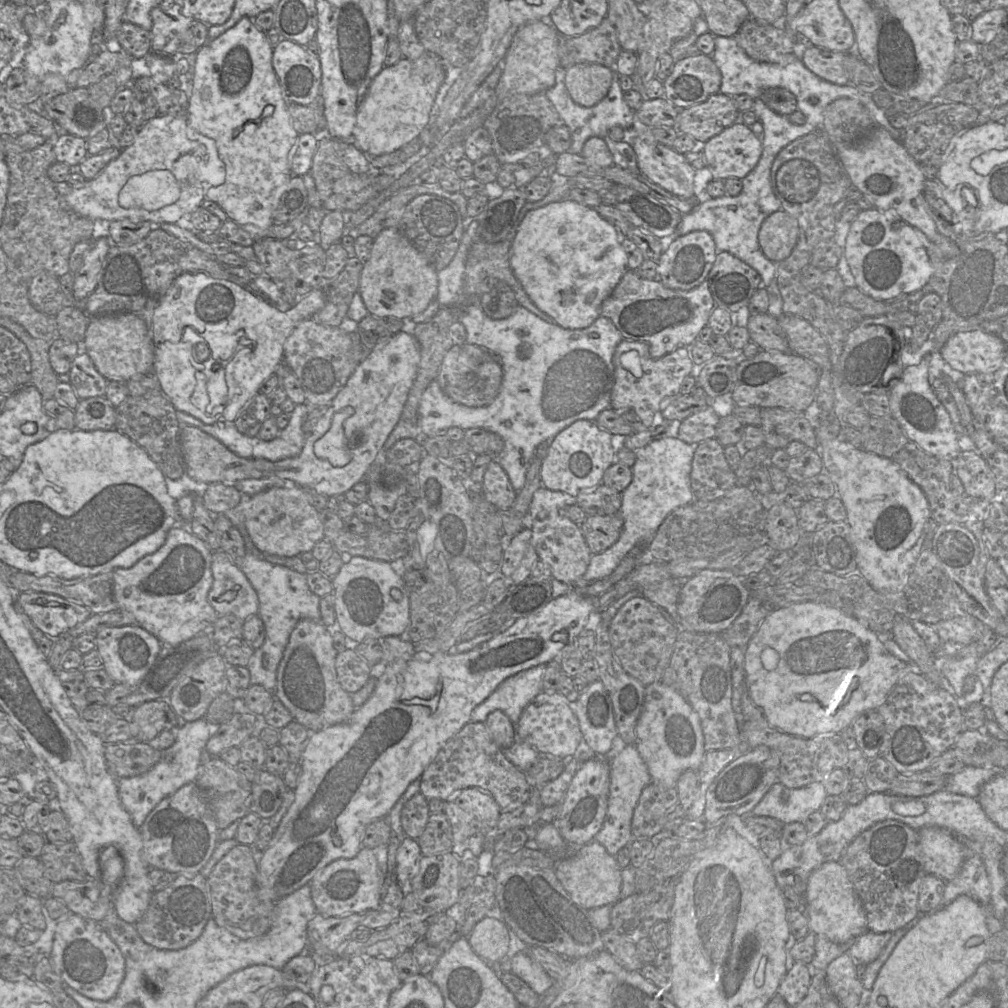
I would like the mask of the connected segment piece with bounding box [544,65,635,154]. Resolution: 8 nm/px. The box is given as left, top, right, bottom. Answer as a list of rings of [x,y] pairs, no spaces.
[[[559,65],[556,72],[555,85],[544,93],[571,133],[571,146],[567,152],[571,154],[580,154],[584,143],[590,137],[599,137],[603,139],[603,136],[607,136],[608,130],[614,126],[621,127],[622,129],[629,129],[632,127],[635,112],[623,99],[623,91],[620,88],[618,77],[618,72],[614,71],[611,87],[602,101],[593,107],[582,107],[570,98],[564,83],[565,69]]]

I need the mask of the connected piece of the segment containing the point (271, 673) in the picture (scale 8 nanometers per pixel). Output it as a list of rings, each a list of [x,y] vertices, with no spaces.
[[[248,552],[238,567],[257,593],[259,599],[258,615],[263,621],[266,631],[263,645],[254,650],[246,666],[250,673],[250,685],[261,685],[274,693],[277,670],[293,629],[302,619],[321,621],[320,597],[310,590],[305,574],[258,559]]]

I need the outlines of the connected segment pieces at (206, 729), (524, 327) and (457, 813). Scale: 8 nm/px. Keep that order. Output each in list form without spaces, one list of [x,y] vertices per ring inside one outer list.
[[[205,719],[186,722],[176,730],[174,744],[162,750],[158,763],[149,771],[117,780],[118,793],[124,809],[131,817],[136,828],[140,828],[148,814],[166,797],[175,793],[179,788],[196,780],[200,763],[200,756],[206,743],[214,733],[212,724]]]
[[[466,217],[465,230],[451,262],[438,271],[438,291],[436,297],[420,314],[411,320],[415,324],[423,323],[432,318],[440,308],[445,306],[462,306],[459,322],[466,330],[466,343],[480,346],[494,354],[503,370],[503,380],[496,398],[487,406],[468,407],[450,399],[443,393],[436,379],[431,381],[423,392],[418,412],[422,437],[434,437],[445,434],[451,427],[463,430],[482,428],[501,436],[504,440],[504,450],[497,457],[498,463],[506,472],[514,490],[520,491],[526,479],[526,473],[536,448],[550,441],[563,429],[577,420],[595,421],[599,413],[611,405],[611,393],[615,382],[614,354],[618,344],[623,340],[613,322],[604,316],[599,316],[589,327],[583,329],[566,329],[555,322],[549,324],[518,305],[515,311],[504,319],[491,319],[481,309],[478,303],[460,304],[460,294],[463,288],[466,259],[471,248],[477,228],[475,218]]]
[[[477,787],[462,789],[445,801],[446,814],[453,835],[451,852],[460,858],[478,858],[487,848],[492,848],[498,836],[497,825],[501,808],[486,791]]]

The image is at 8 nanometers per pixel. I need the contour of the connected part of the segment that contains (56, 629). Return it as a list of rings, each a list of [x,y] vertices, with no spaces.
[[[42,592],[16,594],[18,609],[25,612],[34,625],[52,639],[65,635],[92,615],[83,604],[58,595]]]

